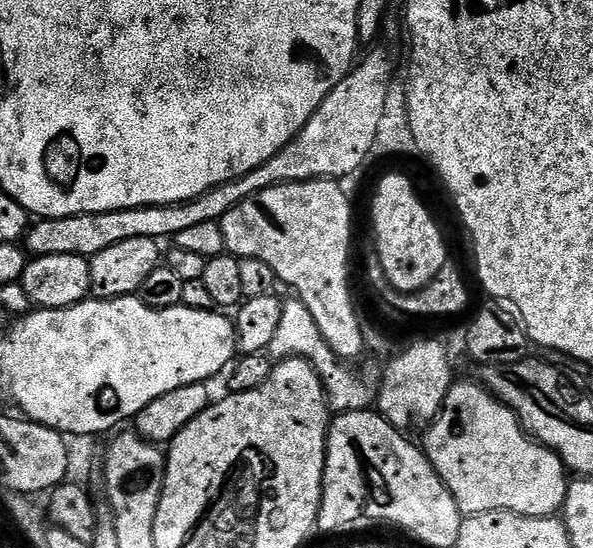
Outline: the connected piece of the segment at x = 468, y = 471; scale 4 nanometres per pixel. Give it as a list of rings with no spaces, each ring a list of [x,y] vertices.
[[[474,380],[455,383],[444,399],[439,416],[429,425],[422,448],[431,460],[431,466],[453,495],[459,512],[464,515],[505,511],[526,517],[553,517],[562,510],[567,498],[569,470],[563,460],[540,445],[523,429],[523,424],[508,405],[498,401],[491,390]]]

